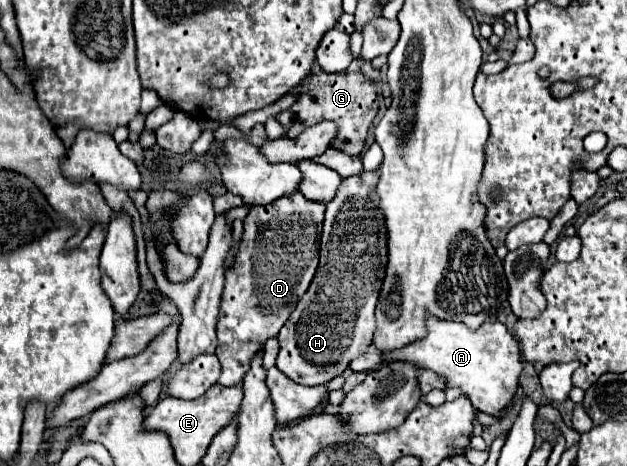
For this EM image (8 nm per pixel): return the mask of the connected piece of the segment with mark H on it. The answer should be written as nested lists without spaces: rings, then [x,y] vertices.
[[[362,172],[358,176],[346,178],[336,194],[336,198],[326,206],[324,230],[320,240],[320,264],[316,276],[306,292],[306,296],[298,302],[296,310],[290,314],[286,326],[278,334],[280,352],[276,366],[288,378],[304,386],[320,386],[328,384],[332,378],[340,376],[354,358],[364,354],[372,342],[372,334],[376,330],[374,306],[378,300],[378,292],[384,280],[386,268],[386,228],[384,218],[378,208],[376,196],[378,172]]]

